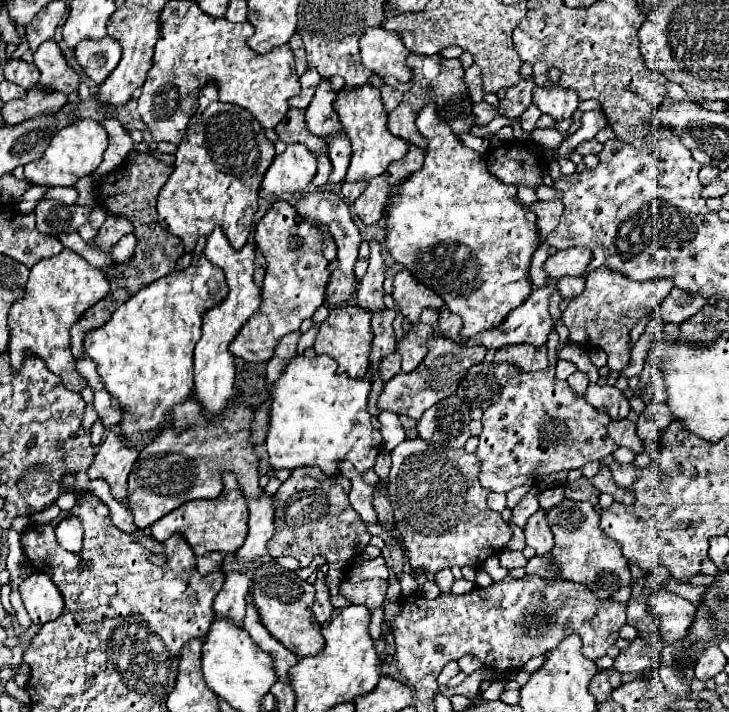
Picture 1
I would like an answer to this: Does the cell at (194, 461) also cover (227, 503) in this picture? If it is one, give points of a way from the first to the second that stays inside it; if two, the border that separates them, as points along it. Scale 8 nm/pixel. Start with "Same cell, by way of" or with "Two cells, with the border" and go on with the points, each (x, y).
Two cells, with the border (199, 499), (215, 499), (215, 497), (220, 496), (221, 491), (223, 490), (223, 482), (221, 479), (221, 475), (223, 473), (228, 473)

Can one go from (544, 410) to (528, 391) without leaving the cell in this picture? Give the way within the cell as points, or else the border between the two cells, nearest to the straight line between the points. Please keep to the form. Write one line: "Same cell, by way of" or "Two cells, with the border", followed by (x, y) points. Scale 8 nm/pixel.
Same cell, by way of (533, 405)

